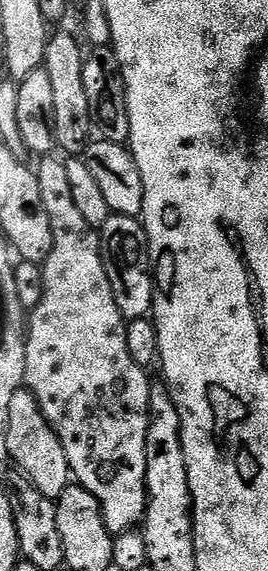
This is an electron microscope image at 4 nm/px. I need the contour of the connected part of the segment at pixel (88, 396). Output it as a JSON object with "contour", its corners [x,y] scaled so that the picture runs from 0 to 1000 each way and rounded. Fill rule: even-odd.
{"contour":[[[160,277],[142,282],[138,306],[153,329],[153,354],[168,357],[168,375],[183,375],[183,389],[198,396],[205,422],[190,433],[190,441],[153,464],[160,471],[153,525],[138,529],[131,539],[112,541],[108,559],[97,562],[93,594],[86,597],[93,616],[86,671],[97,685],[116,687],[153,718],[153,725],[168,729],[183,746],[201,753],[243,788],[243,802],[265,818],[276,846],[299,855],[332,858],[332,865],[347,865],[347,872],[362,872],[369,893],[384,902],[384,914],[403,930],[418,935],[455,935],[493,930],[530,912],[534,895],[549,890],[541,823],[549,821],[549,755],[563,737],[563,674],[571,665],[567,660],[549,660],[552,653],[526,641],[511,641],[511,634],[496,634],[496,627],[481,620],[481,606],[466,599],[474,562],[459,559],[451,543],[437,543],[437,529],[422,529],[422,501],[407,501],[407,487],[392,480],[392,466],[377,459],[377,445],[369,443],[369,408],[358,399],[332,396],[332,389],[317,389],[302,368],[287,368],[287,359],[272,356],[272,340],[257,333],[257,305],[250,303],[246,285],[231,278],[224,282],[190,278]]]}

